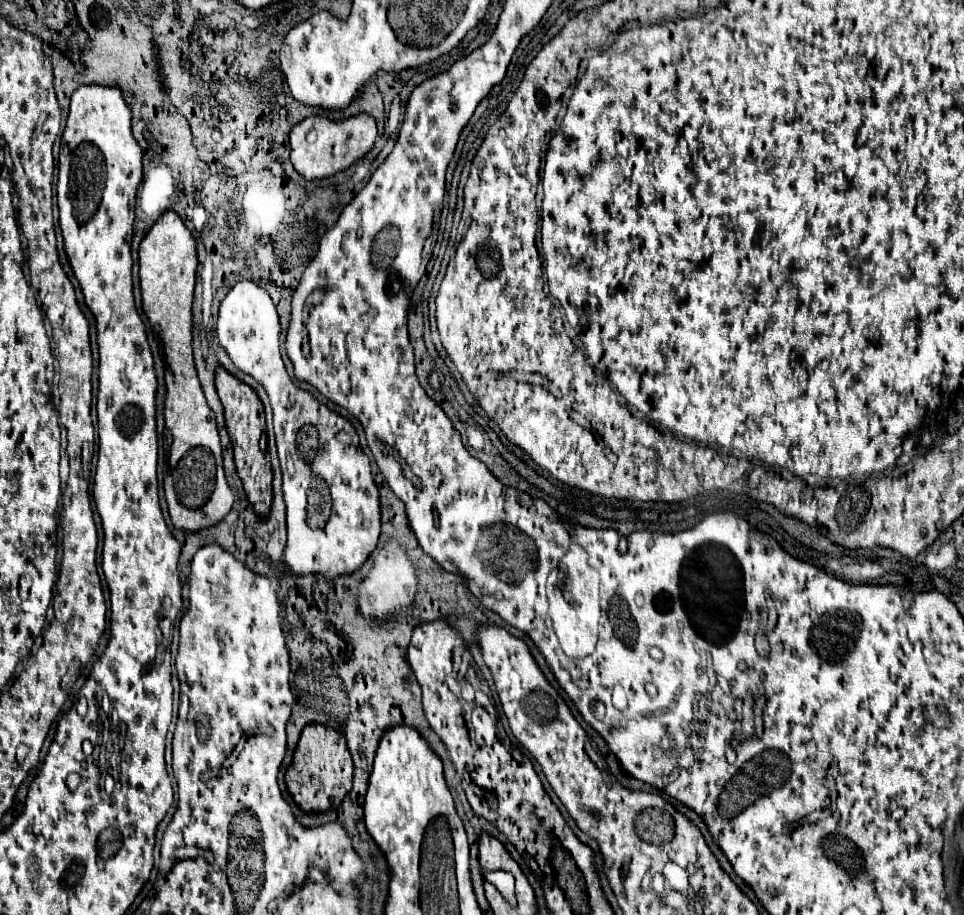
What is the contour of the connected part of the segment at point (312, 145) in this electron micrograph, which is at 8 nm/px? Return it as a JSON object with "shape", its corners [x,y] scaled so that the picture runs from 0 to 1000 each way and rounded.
{"shape":[[[371,125],[359,133],[344,133],[334,127],[322,127],[301,142],[301,177],[305,186],[317,197],[330,197],[359,186],[376,173],[392,149],[390,133],[384,125]]]}

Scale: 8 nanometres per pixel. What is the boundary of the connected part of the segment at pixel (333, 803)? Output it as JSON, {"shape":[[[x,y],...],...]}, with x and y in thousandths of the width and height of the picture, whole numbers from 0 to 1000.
{"shape":[[[320,791],[313,798],[313,804],[305,820],[305,831],[297,844],[297,859],[305,877],[317,890],[340,887],[344,883],[351,883],[357,870],[363,866],[365,846],[367,846],[365,842],[367,837],[365,837],[357,804],[351,802],[346,796],[338,796],[332,791]]]}

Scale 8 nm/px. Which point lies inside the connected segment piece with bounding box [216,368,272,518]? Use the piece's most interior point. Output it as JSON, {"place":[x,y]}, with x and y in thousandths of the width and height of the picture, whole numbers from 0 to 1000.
{"place":[253,452]}

